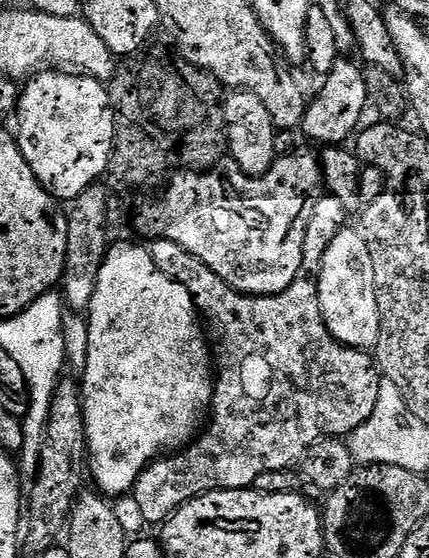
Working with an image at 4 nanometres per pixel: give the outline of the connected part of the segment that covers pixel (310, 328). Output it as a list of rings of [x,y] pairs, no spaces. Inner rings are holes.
[[[157,240],[148,246],[148,251],[153,257],[153,262],[159,267],[159,271],[163,271],[169,278],[175,279],[175,283],[183,283],[183,287],[187,287],[189,294],[195,298],[197,312],[207,326],[207,337],[211,342],[211,353],[215,358],[215,384],[213,387],[211,420],[204,426],[200,436],[186,445],[184,449],[152,461],[141,472],[139,479],[133,485],[131,496],[135,499],[135,503],[139,503],[139,511],[143,511],[143,519],[150,526],[160,526],[173,516],[176,509],[183,507],[191,499],[202,497],[205,493],[210,493],[216,489],[248,489],[256,486],[259,475],[267,475],[275,471],[300,466],[304,462],[305,454],[308,453],[309,448],[317,444],[318,441],[324,441],[326,437],[344,438],[357,430],[371,415],[371,411],[375,411],[375,403],[379,403],[379,387],[383,380],[382,374],[379,372],[379,366],[372,356],[359,355],[358,350],[352,349],[351,346],[344,345],[342,341],[333,338],[327,323],[323,319],[323,311],[319,307],[316,276],[302,275],[297,277],[295,283],[291,283],[291,287],[287,287],[287,291],[276,293],[270,297],[247,297],[244,293],[235,291],[227,283],[223,283],[223,279],[219,279],[219,275],[215,275],[215,271],[211,271],[211,267],[207,267],[201,260],[196,259],[177,243],[170,240]]]

